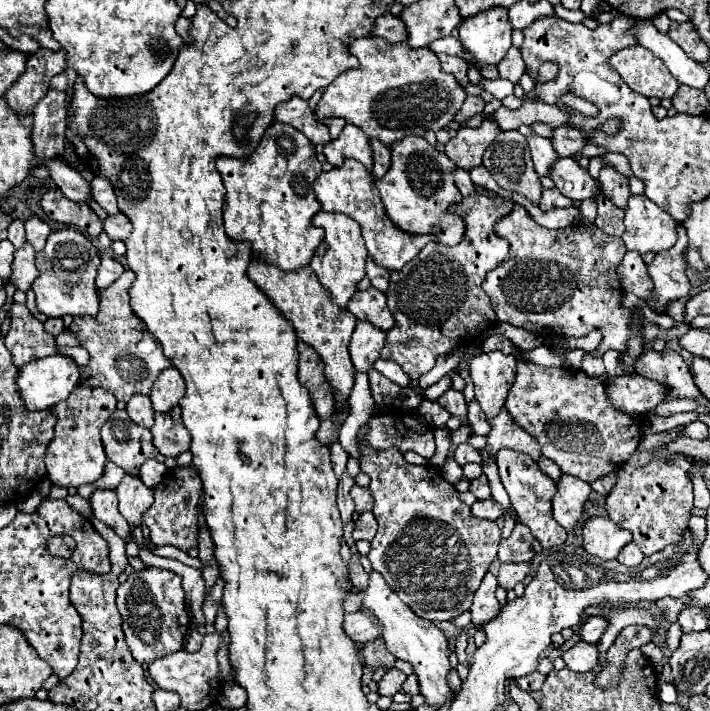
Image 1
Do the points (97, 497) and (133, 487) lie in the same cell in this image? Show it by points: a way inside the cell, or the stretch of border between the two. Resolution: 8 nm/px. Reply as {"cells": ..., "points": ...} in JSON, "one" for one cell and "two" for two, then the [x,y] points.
{"cells":"two","points":[[115,489],[117,499],[119,502],[118,508],[120,514],[122,514],[122,516],[128,521],[128,524],[132,528]]}

